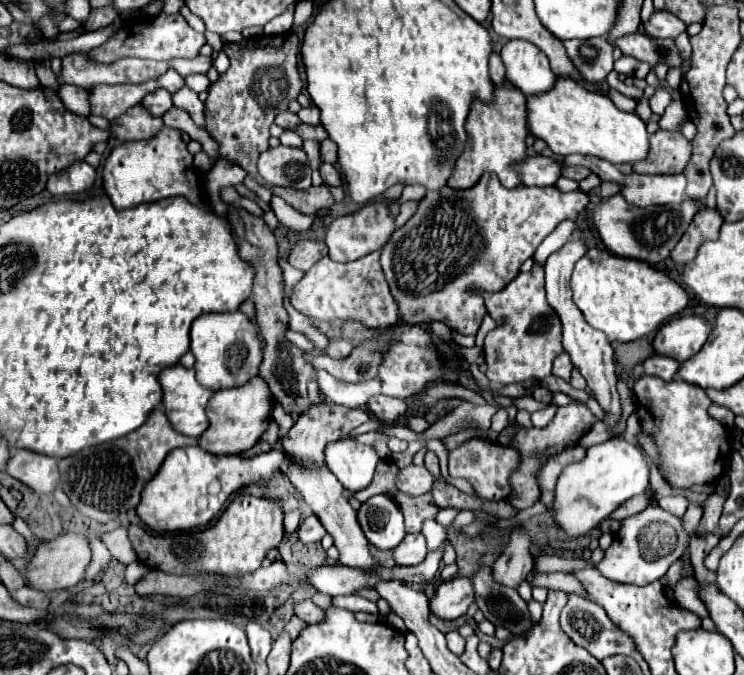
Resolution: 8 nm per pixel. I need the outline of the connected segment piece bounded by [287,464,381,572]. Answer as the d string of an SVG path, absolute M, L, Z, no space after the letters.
M289 464L287 476L293 482L293 486L303 494L305 502L311 506L315 516L321 520L327 534L333 536L333 544L339 550L339 562L349 566L349 568L375 572L381 564L371 556L369 542L367 542L363 530L359 528L355 510L349 506L347 498L343 496L343 486L339 484L339 480L325 468L321 468L321 470L305 470L305 468L297 468L295 464Z

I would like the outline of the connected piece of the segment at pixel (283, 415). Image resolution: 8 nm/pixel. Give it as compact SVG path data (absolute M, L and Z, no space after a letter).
M275 404L275 408L273 408L273 420L279 424L279 428L281 428L281 436L287 436L287 432L293 428L293 424L295 424L295 420L279 406L279 404Z

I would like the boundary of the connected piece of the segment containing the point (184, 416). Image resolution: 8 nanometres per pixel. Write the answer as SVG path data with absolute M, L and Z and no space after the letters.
M181 364L165 368L159 374L159 382L161 382L161 388L163 388L165 414L169 416L169 422L173 424L173 428L177 428L177 432L181 432L185 436L199 438L209 428L209 418L205 414L205 408L207 408L207 402L213 396L213 392L197 382L195 370L183 368Z

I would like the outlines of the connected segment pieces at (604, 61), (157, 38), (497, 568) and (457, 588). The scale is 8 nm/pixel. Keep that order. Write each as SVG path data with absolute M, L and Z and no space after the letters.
M605 38L565 40L567 56L587 82L603 82L613 70L613 46Z
M181 14L173 16L155 16L151 22L131 22L125 24L113 38L109 38L103 46L89 52L89 56L97 62L115 62L117 58L151 58L151 60L169 60L169 58L195 58L199 48L205 44L205 36L195 32Z
M513 532L509 546L492 566L493 577L507 588L517 588L527 578L531 568L533 556L529 552L529 534Z
M459 576L437 586L431 598L431 612L441 620L455 620L463 616L473 602L473 580L469 576Z

